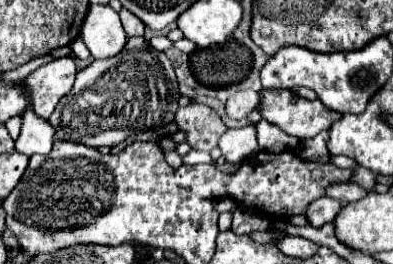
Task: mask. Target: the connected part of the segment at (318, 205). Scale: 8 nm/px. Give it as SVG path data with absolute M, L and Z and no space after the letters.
M323 197L323 199L317 199L315 203L311 203L311 207L307 209L307 219L309 219L309 225L313 227L323 227L325 223L333 223L337 213L341 209L341 203L331 199L331 197Z

